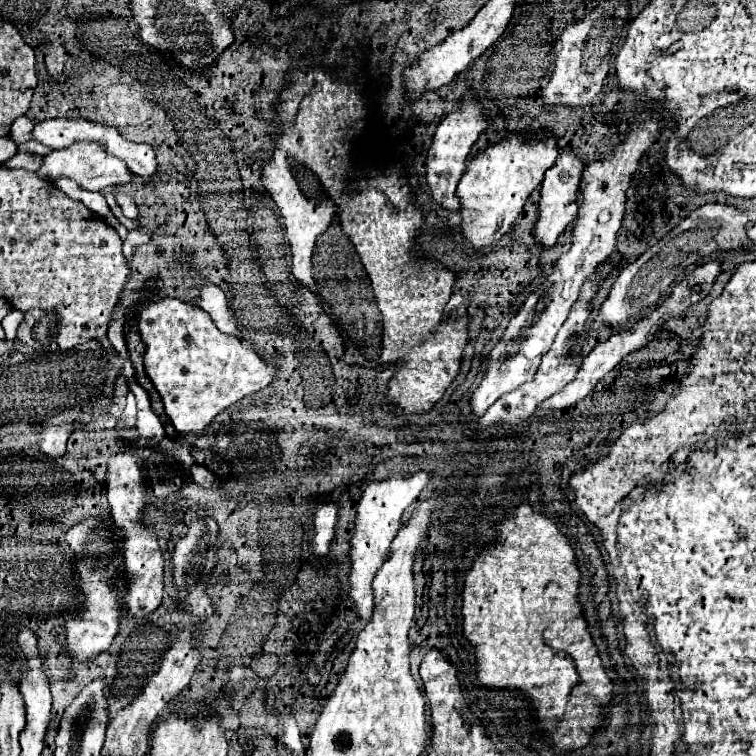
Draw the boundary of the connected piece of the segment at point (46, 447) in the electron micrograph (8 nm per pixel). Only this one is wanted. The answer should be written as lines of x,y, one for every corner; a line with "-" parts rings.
71,425
51,427
51,429
43,431
41,433
41,439
39,439
39,449
43,453
47,453
47,455
61,457
65,453
65,445
67,445
69,433
71,433

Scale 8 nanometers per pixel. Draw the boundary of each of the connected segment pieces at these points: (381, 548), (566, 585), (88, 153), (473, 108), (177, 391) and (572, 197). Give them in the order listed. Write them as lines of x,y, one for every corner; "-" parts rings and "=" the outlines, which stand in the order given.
417,471
411,475
405,473
393,473
385,481
371,481
359,499
357,505
357,517
355,517
355,531
351,535
351,573
349,573
349,601
355,603
355,615
361,621
369,621
373,611
373,577
377,569
383,565
383,561
389,555
389,547
393,537
397,535
397,529
401,527
401,515
405,507
409,507
419,493
431,483
431,475
=
523,499
523,505
517,507
513,511
513,515
507,515
507,519
503,523
497,525
497,547
487,549
471,567
471,571
465,577
465,589
463,589
463,631
465,637
475,645
475,655
477,655
477,677
481,681
481,685
491,687
491,689
517,689
521,691
525,697
529,697
537,709
537,717
547,721
547,731
549,731
549,739
555,743
557,751
569,751
569,749
577,749
589,743
589,737
593,733
595,727
601,725
599,713
601,707
607,705
611,701
611,689
613,683
609,681
609,677
603,671
601,659
597,655
597,649
593,645
591,635
587,633
587,623
581,617
581,605
577,599
577,585
579,585
579,569
575,565
575,553
571,549
571,545
567,543
565,535
559,533
559,529
541,513
535,513
529,505
527,499
=
75,143
73,147
69,147
65,151
51,151
51,153
43,155
41,165
35,173
41,175
41,179
47,179
51,183
55,183
59,177
65,175
67,179
75,181
79,187
83,187
87,191
101,191
103,187
129,183
133,179
133,173
125,167
125,163
119,161
117,157
107,155
99,143
=
467,93
463,97
463,105
457,107
453,113
449,113
439,123
439,127
431,139
431,147
429,147
427,159
425,159
425,171
427,171
425,179
431,189
431,197
439,197
439,203
447,211
459,211
455,189
457,189
461,175
465,173
465,159
471,151
471,145
477,141
479,133
483,133
483,131
485,131
485,121
481,117
481,107
477,105
475,97
471,93
=
159,299
145,307
139,335
145,343
145,373
159,391
165,413
179,433
203,431
217,413
261,391
273,379
269,365
245,347
241,339
221,333
205,311
179,299
=
563,153
555,161
555,165
545,173
541,197
539,197
539,217
537,217
535,227
533,227
533,237
535,237
539,251
551,249
555,245
557,237
575,219
575,215
577,215
577,191
579,191
579,183
581,183
583,165
585,165
585,159
577,157
575,153

